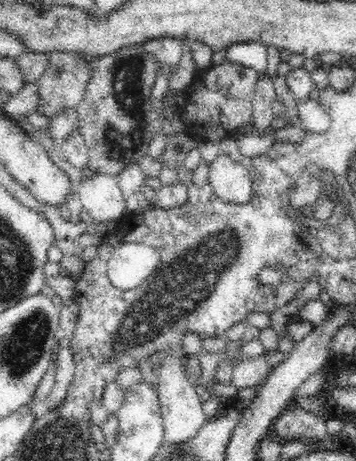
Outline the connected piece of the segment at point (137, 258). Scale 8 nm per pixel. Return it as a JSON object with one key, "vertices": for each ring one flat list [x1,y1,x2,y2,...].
{"vertices":[[122,243,107,261,107,277,113,287,130,291,151,275,161,258,159,252,147,244]]}

